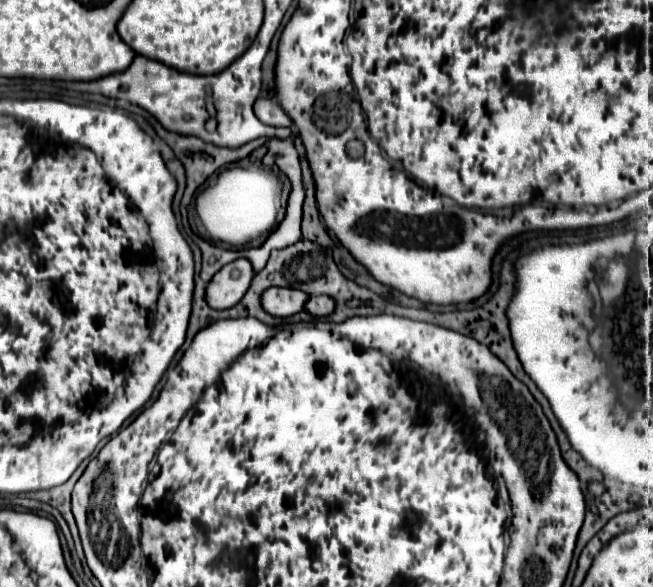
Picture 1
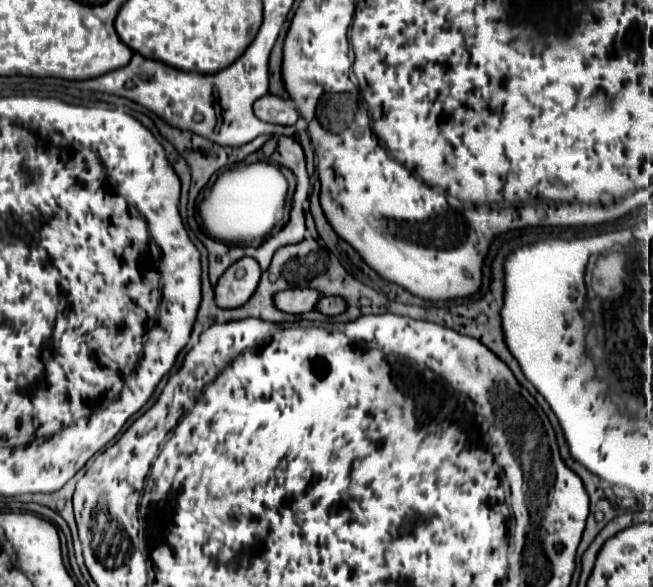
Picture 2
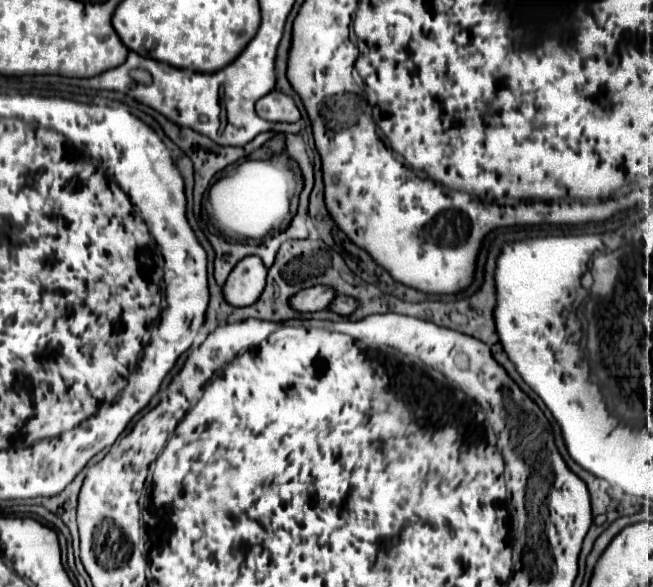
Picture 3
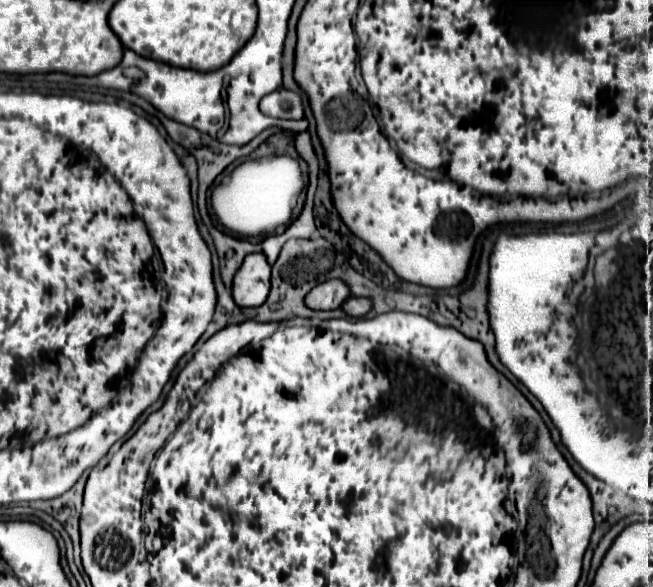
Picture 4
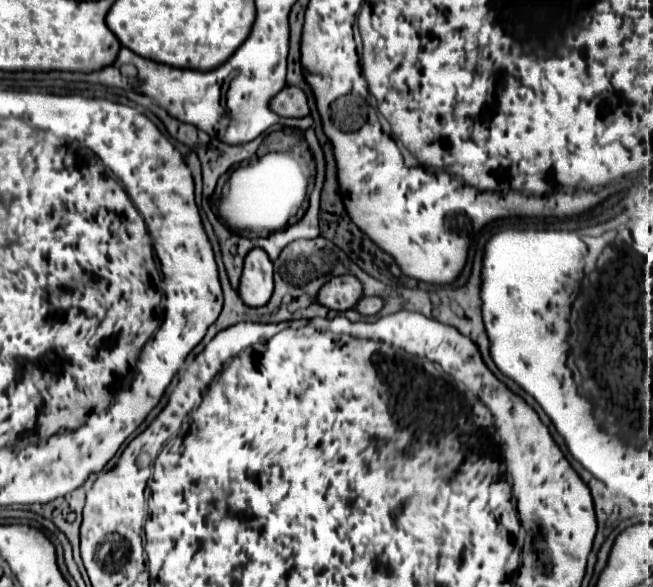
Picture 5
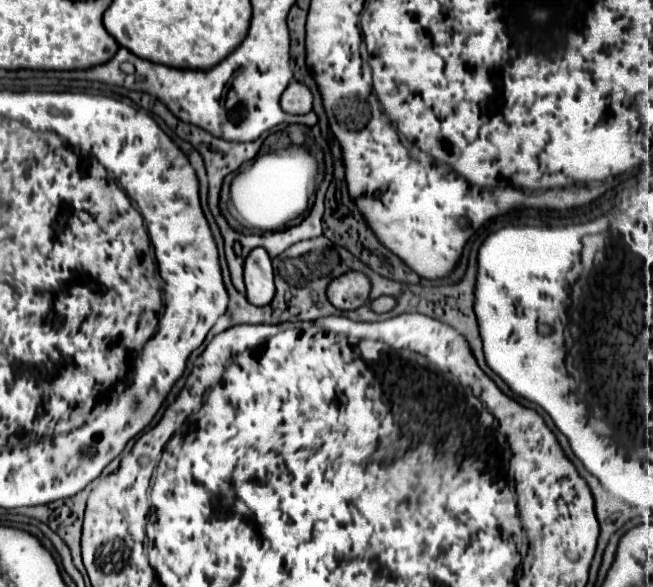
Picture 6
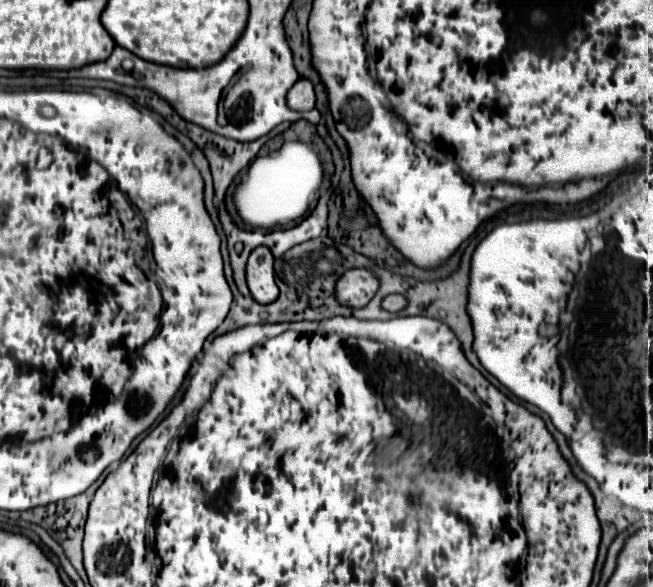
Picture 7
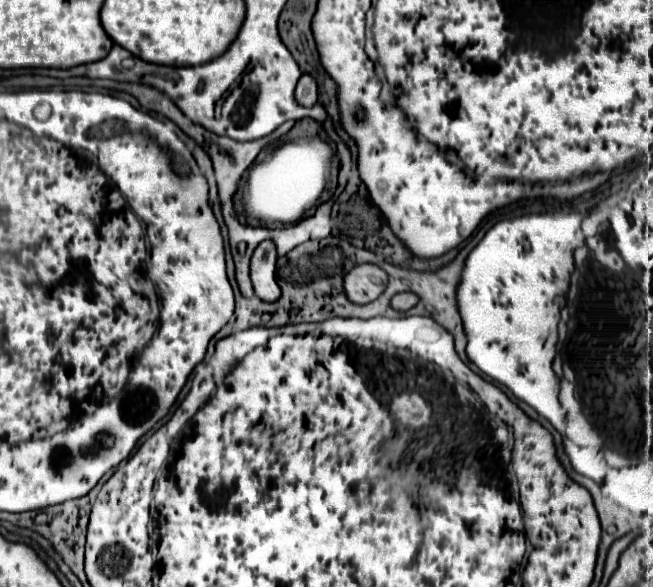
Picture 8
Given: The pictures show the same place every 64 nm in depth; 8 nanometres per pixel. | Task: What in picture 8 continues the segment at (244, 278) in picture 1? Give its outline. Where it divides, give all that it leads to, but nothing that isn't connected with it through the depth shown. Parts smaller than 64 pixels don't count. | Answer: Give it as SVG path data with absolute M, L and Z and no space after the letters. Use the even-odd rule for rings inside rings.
M264 240L252 254L250 280L260 300L276 302L280 298L280 288L276 284L276 248L270 240Z

